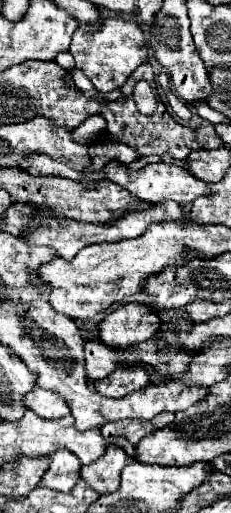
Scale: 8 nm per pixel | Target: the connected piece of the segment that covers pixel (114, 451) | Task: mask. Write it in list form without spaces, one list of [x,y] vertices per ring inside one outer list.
[[[107,445],[107,453],[99,457],[99,461],[93,461],[89,467],[85,465],[81,469],[81,479],[95,489],[97,493],[109,493],[119,487],[119,475],[121,469],[127,465],[127,453],[119,449],[117,445]]]

